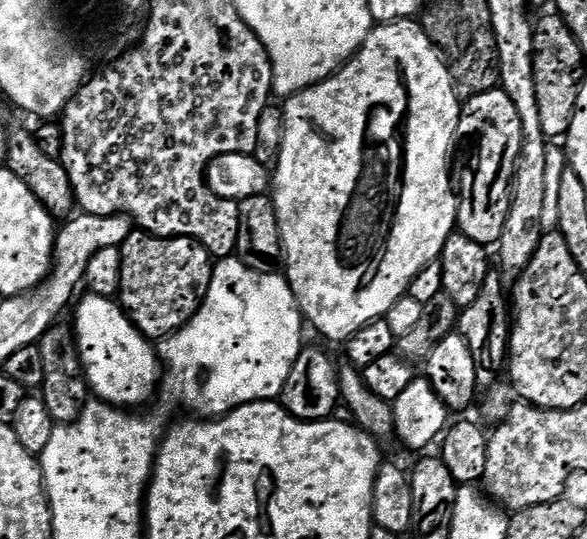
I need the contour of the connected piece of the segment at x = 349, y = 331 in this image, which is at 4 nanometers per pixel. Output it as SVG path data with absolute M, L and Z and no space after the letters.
M414 19L375 24L366 42L337 73L327 77L319 85L285 98L284 139L280 159L272 173L272 196L282 236L284 276L292 287L303 318L309 324L311 321L328 340L346 343L370 321L385 318L389 309L401 297L407 296L418 273L441 258L444 243L455 232L458 224L458 197L456 189L454 193L450 186L450 148L454 145L454 136L460 133L458 116L462 113L458 104L460 98L454 89L454 81L450 78L450 68L446 66L442 54L430 41L425 29Z

